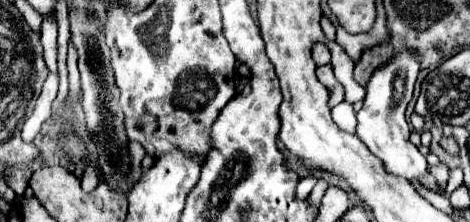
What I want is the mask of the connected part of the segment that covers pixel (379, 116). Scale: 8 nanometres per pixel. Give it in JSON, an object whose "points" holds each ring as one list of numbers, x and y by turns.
{"points":[[397,51,387,63,373,71,365,87,367,93,363,99,363,107,357,113,357,137,369,147,373,155,377,155,385,163,385,169,389,173,405,177,409,181,415,181,429,169,425,157,409,141,411,127,405,119,405,109,413,97,413,85,419,69,421,65,417,63,417,55,413,55,413,51]]}

